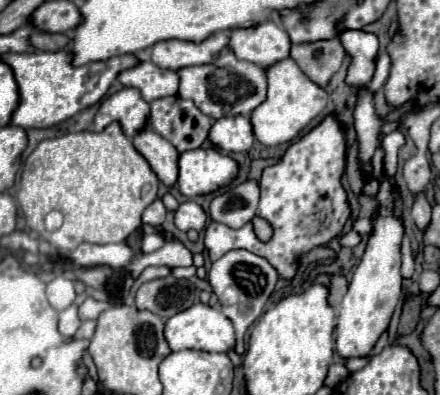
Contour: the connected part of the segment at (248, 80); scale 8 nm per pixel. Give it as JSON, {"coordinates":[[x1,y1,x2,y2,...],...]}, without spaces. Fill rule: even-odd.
{"coordinates":[[228,49,216,63,210,63,208,67,184,67,184,71,178,71,180,75,180,91,178,95,182,99,190,99,212,119,220,119,226,115,250,115,260,103,266,99,266,69,250,63,240,61,236,55]]}

